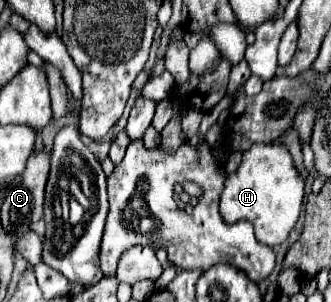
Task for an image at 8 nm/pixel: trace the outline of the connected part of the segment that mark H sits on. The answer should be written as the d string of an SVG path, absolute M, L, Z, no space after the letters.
M259 142L253 144L247 152L243 152L235 176L227 174L221 192L221 216L227 224L239 220L251 222L259 244L277 246L289 238L289 232L297 224L301 216L303 196L305 196L305 180L295 170L287 146L281 146L277 142L273 144Z

